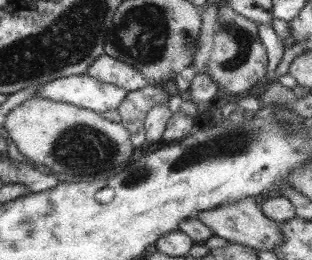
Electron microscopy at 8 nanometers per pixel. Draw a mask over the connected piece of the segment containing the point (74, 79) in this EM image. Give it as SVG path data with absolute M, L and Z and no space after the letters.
M87 73L71 75L43 84L36 93L44 99L72 104L103 114L122 106L128 92Z

